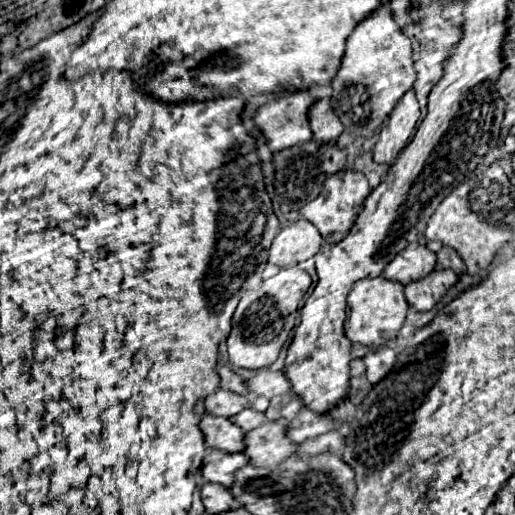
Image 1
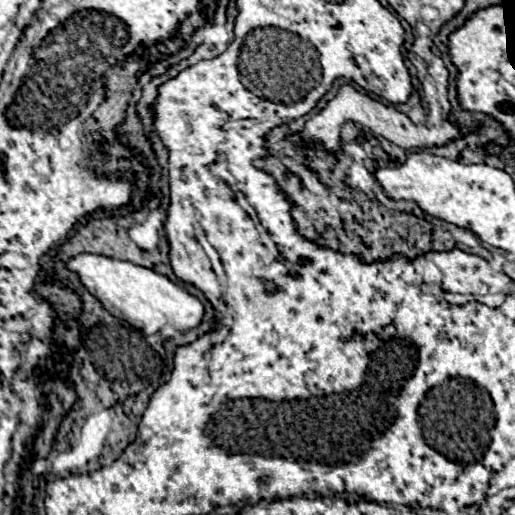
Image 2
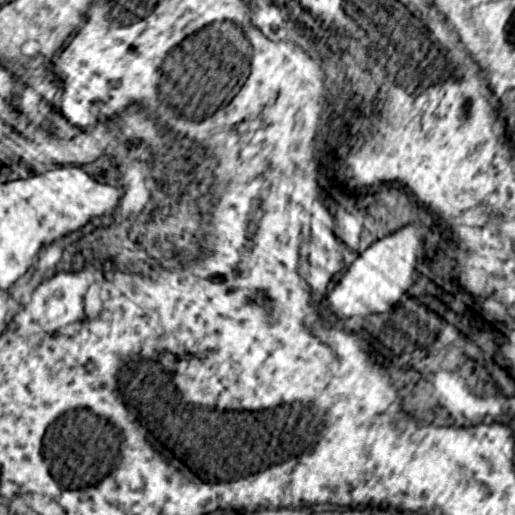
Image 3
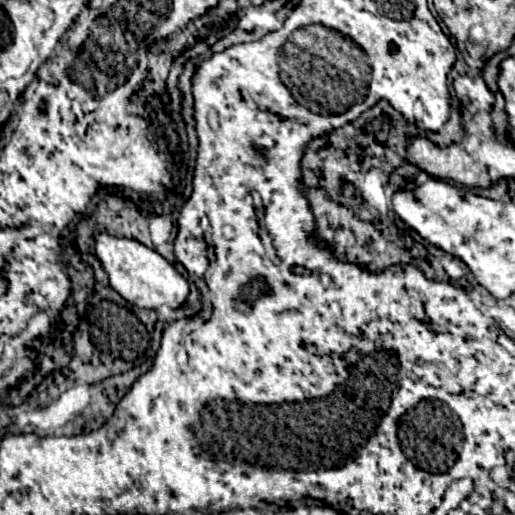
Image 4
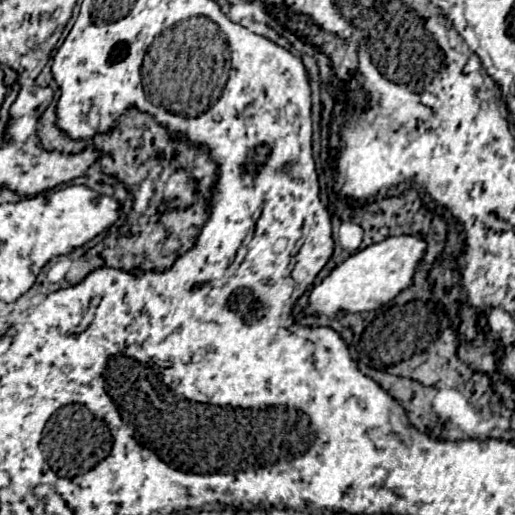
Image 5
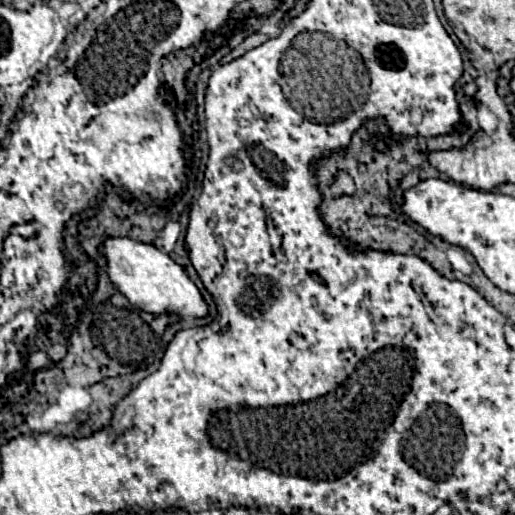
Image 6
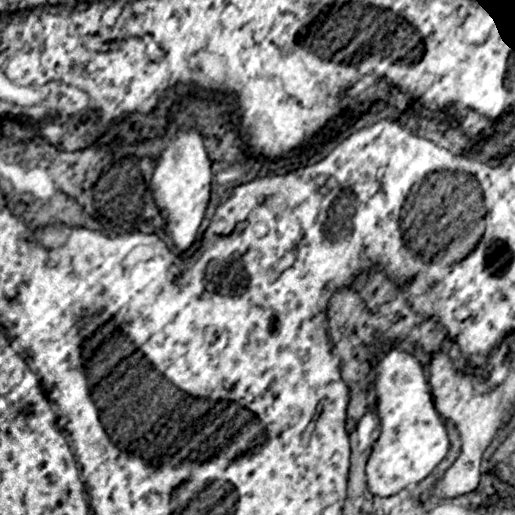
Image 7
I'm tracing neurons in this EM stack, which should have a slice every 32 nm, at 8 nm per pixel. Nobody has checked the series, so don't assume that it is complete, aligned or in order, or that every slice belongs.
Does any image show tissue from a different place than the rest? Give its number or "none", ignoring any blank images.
1

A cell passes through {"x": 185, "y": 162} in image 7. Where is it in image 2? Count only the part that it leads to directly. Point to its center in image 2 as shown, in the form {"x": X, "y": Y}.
{"x": 142, "y": 298}

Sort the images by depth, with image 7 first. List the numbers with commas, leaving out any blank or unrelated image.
7, 6, 5, 4, 3, 2

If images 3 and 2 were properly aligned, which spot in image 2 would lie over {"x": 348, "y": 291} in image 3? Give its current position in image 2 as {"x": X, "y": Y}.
{"x": 184, "y": 303}

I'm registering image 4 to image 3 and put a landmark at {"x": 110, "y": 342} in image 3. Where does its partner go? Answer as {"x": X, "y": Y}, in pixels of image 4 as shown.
{"x": 401, "y": 342}

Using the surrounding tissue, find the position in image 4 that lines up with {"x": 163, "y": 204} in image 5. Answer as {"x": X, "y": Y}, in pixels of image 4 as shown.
{"x": 359, "y": 195}

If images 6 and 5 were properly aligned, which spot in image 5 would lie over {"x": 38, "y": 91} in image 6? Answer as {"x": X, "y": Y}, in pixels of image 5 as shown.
{"x": 477, "y": 79}

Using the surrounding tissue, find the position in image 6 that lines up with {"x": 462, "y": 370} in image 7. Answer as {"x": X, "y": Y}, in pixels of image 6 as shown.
{"x": 463, "y": 148}

